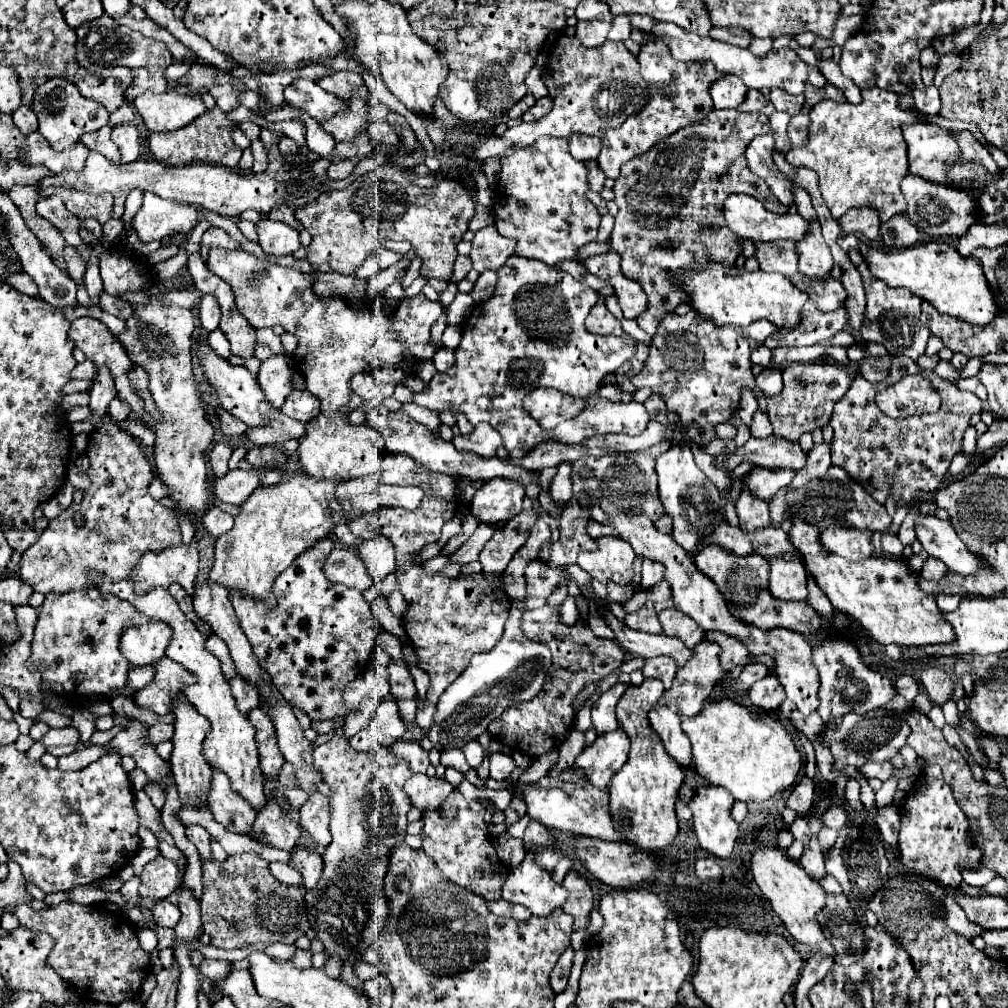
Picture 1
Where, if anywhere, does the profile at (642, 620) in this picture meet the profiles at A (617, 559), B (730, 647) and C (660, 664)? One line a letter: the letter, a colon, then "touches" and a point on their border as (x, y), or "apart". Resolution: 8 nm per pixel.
A: apart
B: apart
C: apart

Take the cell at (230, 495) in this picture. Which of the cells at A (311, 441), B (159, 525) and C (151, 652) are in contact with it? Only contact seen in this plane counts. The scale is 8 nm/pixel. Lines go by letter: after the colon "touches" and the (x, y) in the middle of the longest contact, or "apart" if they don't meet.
A: apart
B: apart
C: apart

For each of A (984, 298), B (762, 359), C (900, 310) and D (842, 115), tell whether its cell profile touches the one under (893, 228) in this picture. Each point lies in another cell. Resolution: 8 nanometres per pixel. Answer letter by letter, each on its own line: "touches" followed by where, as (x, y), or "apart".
A: touches (901, 247)
B: apart
C: apart
D: touches (893, 216)

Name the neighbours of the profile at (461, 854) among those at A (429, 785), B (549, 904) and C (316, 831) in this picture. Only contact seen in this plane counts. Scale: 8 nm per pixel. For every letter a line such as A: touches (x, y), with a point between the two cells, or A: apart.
A: touches (440, 804)
B: touches (503, 884)
C: apart

